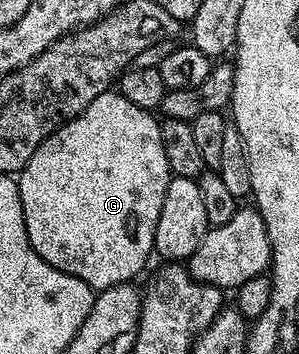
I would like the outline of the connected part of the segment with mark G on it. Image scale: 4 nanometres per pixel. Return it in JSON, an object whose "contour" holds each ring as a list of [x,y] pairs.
{"contour":[[[118,92],[98,96],[78,117],[73,118],[71,122],[65,122],[60,129],[55,130],[36,149],[34,156],[30,156],[30,160],[20,171],[18,185],[22,200],[22,216],[26,224],[26,236],[34,248],[34,252],[38,252],[38,256],[42,256],[42,260],[46,260],[46,264],[58,268],[63,274],[69,274],[82,280],[86,285],[92,287],[93,291],[99,292],[123,282],[132,282],[143,272],[148,257],[153,257],[158,216],[162,216],[162,200],[166,200],[166,188],[173,176],[170,164],[166,160],[166,148],[162,144],[162,132],[157,115],[153,111],[138,108],[138,104],[130,104],[130,100],[126,100],[126,96],[122,96]]]}

